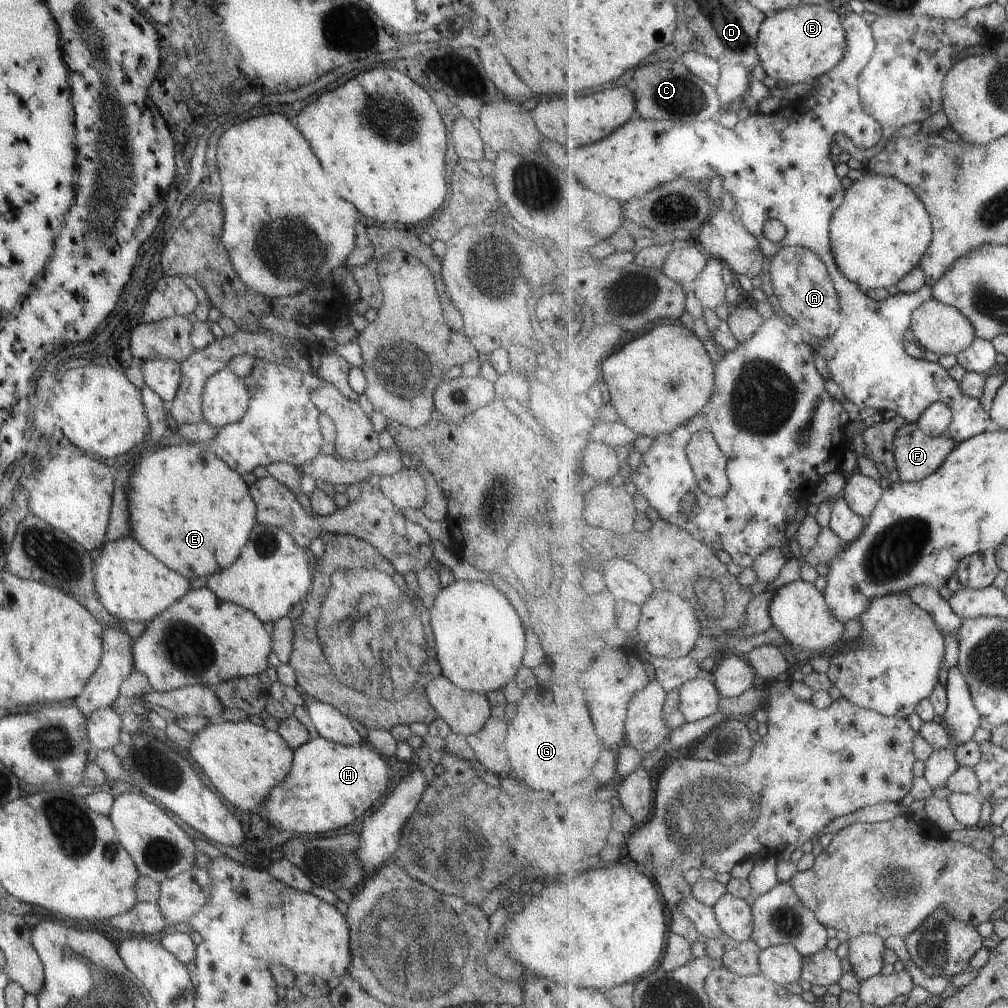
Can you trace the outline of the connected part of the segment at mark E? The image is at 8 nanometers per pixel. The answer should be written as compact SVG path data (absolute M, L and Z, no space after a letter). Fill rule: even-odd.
M193 442L156 447L147 455L143 455L143 458L137 462L137 466L131 468L131 474L129 474L129 480L127 480L127 490L125 490L125 494L126 508L129 508L129 516L126 517L129 518L129 532L131 532L131 536L139 542L139 546L143 546L143 549L148 554L151 554L158 562L161 562L163 566L169 566L169 570L177 570L177 568L179 568L179 574L181 574L183 578L189 578L189 580L197 577L207 578L211 574L217 572L217 570L224 570L227 566L230 566L231 562L237 558L237 554L241 552L243 544L247 542L249 530L256 524L254 518L255 502L249 497L247 486L244 484L241 475L233 470L229 470L219 458L216 458L210 452L209 448L202 445L196 445ZM195 456L203 456L203 460L197 464L197 462L195 462Z

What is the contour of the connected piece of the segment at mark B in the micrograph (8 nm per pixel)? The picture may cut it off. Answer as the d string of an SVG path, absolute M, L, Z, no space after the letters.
M801 5L767 15L760 26L756 49L767 75L793 85L832 71L843 60L846 46L847 31L839 13L820 5Z

